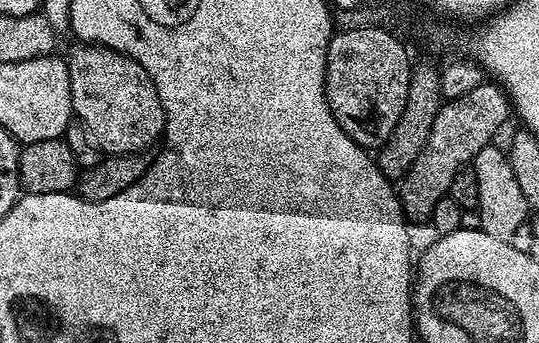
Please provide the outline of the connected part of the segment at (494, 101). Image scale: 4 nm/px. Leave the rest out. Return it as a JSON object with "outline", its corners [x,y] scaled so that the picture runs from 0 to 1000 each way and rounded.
{"outline":[[[900,233],[885,257],[863,268],[863,280],[831,286],[803,350],[796,408],[781,431],[781,455],[766,466],[759,501],[750,507],[737,542],[740,589],[748,598],[750,638],[764,650],[790,650],[811,583],[831,574],[837,563],[840,513],[868,478],[879,475],[892,431],[913,423],[918,388],[950,341],[952,324],[941,265],[917,236]]]}

